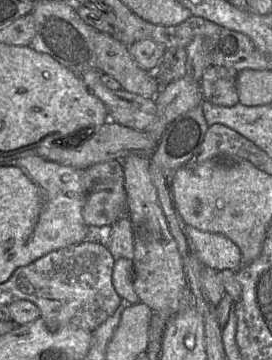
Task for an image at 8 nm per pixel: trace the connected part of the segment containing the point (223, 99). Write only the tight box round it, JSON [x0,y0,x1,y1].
[200,66,239,107]

